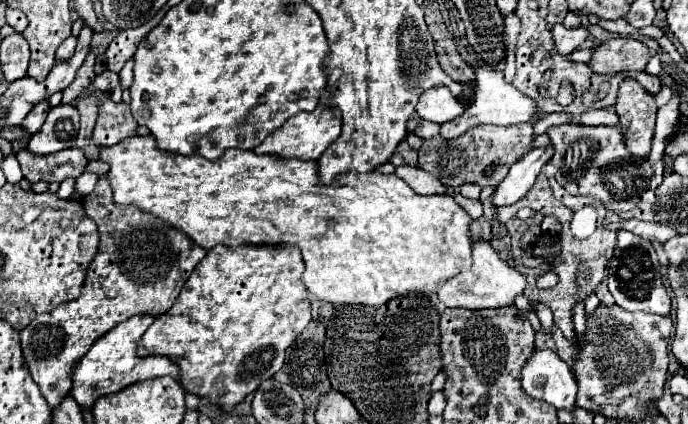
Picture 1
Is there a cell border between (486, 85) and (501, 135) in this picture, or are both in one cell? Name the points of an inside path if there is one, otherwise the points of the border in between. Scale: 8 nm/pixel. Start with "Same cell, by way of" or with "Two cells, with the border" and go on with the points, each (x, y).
Two cells, with the border (440, 135), (443, 138), (451, 139), (458, 138), (469, 128), (474, 128), (478, 125), (506, 126), (532, 122)

